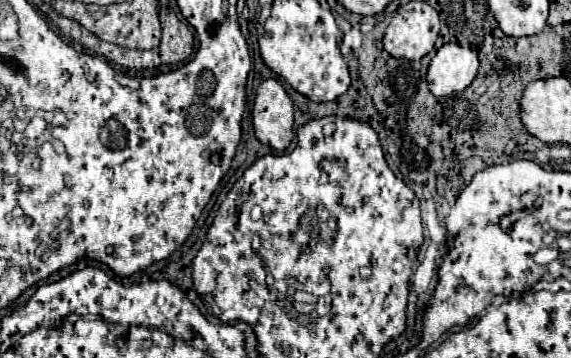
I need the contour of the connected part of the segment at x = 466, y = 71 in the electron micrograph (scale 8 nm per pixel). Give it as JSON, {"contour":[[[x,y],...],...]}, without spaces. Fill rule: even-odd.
{"contour":[[[458,43],[442,45],[430,61],[426,75],[432,95],[450,97],[464,91],[474,81],[478,67],[480,61],[474,49],[464,49]]]}

